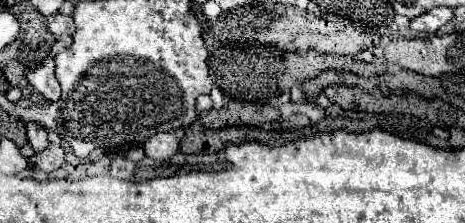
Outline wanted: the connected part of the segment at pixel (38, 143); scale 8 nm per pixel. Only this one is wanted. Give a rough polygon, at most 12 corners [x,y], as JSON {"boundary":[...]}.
{"boundary":[[29,122],[27,142],[33,154],[49,144],[45,128]]}

